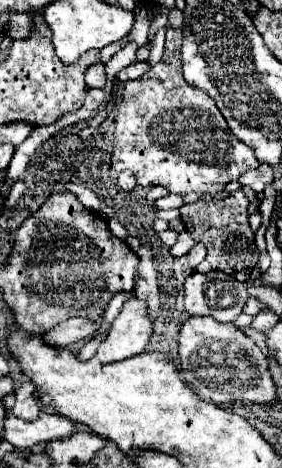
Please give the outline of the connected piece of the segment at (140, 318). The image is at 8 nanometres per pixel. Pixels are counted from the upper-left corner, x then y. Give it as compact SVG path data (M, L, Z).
M130 297L124 301L120 315L114 319L106 339L100 343L96 357L102 363L114 363L144 353L150 335L152 331L146 315L146 303Z

